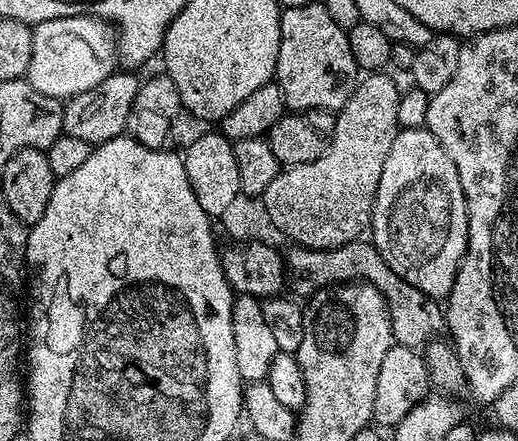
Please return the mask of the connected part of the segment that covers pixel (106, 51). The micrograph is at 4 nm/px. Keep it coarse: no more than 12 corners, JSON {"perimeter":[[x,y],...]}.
{"perimeter":[[98,16],[32,27],[25,79],[61,101],[117,70]]}

